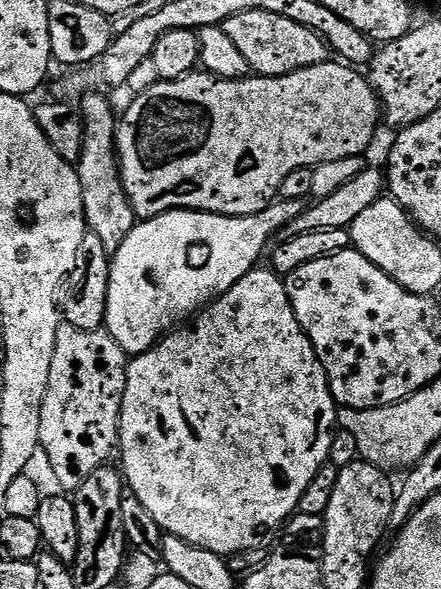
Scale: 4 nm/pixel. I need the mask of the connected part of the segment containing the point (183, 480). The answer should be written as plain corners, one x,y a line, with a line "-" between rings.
256,266
251,269
251,272
245,274
243,278
223,296
216,297
206,307
202,309
190,322
184,323
182,326
176,327
174,330
167,332
166,335
152,345
147,352
136,355
127,366
127,381
125,382
125,394
121,402
121,414
119,415
119,442
117,445
118,451
123,452
123,464
121,463
121,471
126,487
129,489
130,495
136,496
141,502
141,506
145,506
145,510
149,510
149,514
153,514
153,522
157,522
157,526
163,529
168,536
176,536
185,542
189,542
198,548
209,550
213,554
224,558
232,558
238,552
247,552
255,543
258,542
259,536
266,534
270,528
286,525
291,519
293,513
298,509
301,502
301,494
305,494
305,486
309,486
309,482
313,482
313,474
317,474
331,459
331,443
337,431
337,405
331,387
327,381
327,375
323,369
322,362
317,358
315,347
311,345
311,339
305,334
305,330
301,326
301,322
297,322
297,314
291,305
291,299
287,293
287,285
284,277
280,273
272,270
267,266

